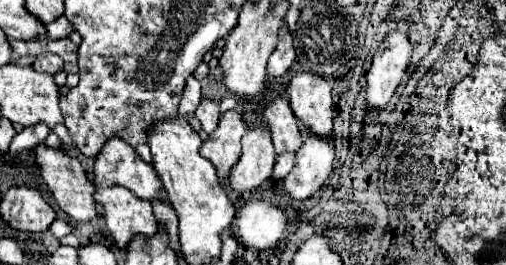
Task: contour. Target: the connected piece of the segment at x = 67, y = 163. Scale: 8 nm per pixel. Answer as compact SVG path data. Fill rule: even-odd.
M39 145L35 149L35 155L37 155L37 163L41 167L41 175L45 179L45 183L49 185L57 205L73 219L73 221L79 221L79 223L87 223L91 221L93 217L97 217L97 205L95 205L95 199L93 199L93 191L95 191L95 185L87 179L87 173L85 169L81 167L81 163L75 159L75 157L67 157L65 153L61 153L59 149L49 149L45 145Z

